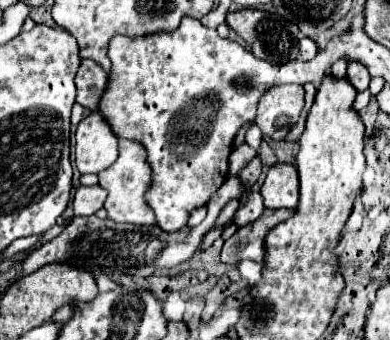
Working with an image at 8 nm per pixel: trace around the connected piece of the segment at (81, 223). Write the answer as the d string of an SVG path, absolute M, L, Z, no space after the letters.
M227 176L227 180L221 184L221 188L211 196L207 202L207 218L197 226L197 228L181 228L177 232L163 232L157 226L135 226L135 224L117 224L113 220L99 220L95 214L85 216L85 218L73 218L71 224L51 242L45 242L39 250L35 250L23 264L23 276L39 270L45 264L51 262L67 262L75 264L77 268L89 270L93 276L111 276L115 282L121 276L131 276L131 278L147 278L159 268L171 268L177 266L193 256L193 252L199 248L205 232L215 224L221 208L233 200L239 198L245 192L245 186L239 176Z

